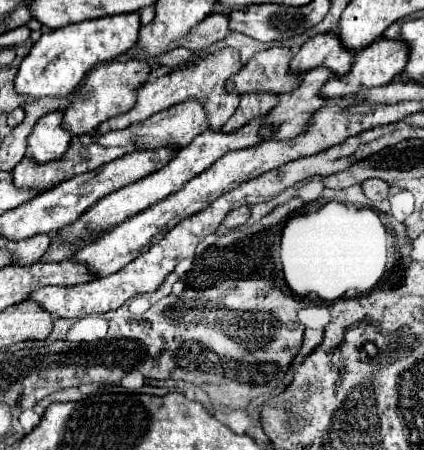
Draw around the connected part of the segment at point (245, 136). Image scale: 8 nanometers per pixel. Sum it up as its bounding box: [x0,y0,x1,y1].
[59,117,267,239]

